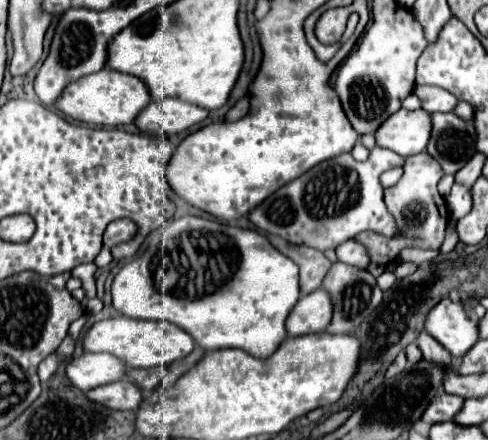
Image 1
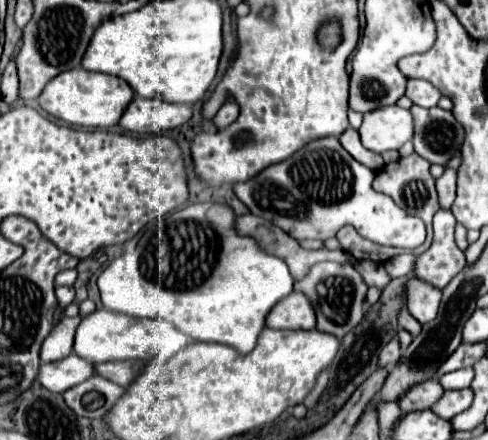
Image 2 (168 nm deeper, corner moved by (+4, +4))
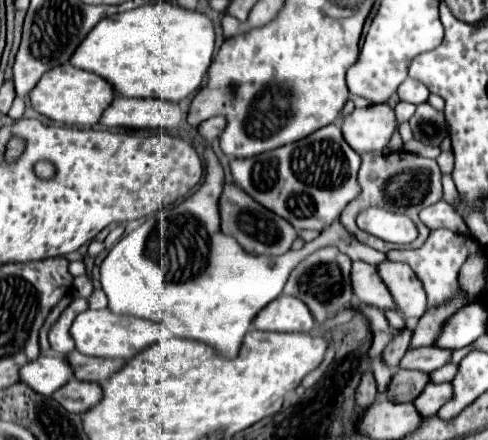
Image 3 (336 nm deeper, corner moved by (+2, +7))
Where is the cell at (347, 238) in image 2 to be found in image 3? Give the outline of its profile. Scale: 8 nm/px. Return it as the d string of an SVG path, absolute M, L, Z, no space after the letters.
M400 150L400 152L392 152L392 154L386 154L386 156L370 156L370 154L362 154L362 166L360 166L360 172L358 172L358 182L362 186L362 196L354 202L350 202L342 216L340 216L340 222L342 226L352 234L356 236L362 244L368 244L372 246L374 250L380 250L380 252L390 252L390 250L396 250L398 246L396 244L390 244L390 242L384 242L372 234L366 234L362 232L358 226L356 226L356 216L362 208L370 206L370 204L378 204L382 208L388 208L388 210L396 210L396 212L402 212L406 216L410 216L416 224L418 224L418 230L420 230L420 236L416 238L414 244L410 244L410 248L420 248L428 234L430 234L430 228L426 228L426 224L422 224L422 220L418 218L420 210L442 200L442 182L440 182L440 168L436 164L436 160L430 160L430 158L422 158L422 156L416 156L416 154L410 154L406 150Z

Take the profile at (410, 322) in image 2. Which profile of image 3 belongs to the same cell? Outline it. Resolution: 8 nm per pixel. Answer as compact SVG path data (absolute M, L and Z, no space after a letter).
M352 262L352 286L354 296L360 302L376 306L380 310L396 310L394 298L390 298L390 290L386 288L386 284L382 284L376 266L370 266L366 262Z

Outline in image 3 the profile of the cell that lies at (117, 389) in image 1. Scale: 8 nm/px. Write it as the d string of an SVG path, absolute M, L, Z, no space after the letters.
M70 380L66 386L58 388L52 398L60 402L66 410L74 414L84 414L94 402L102 400L102 386L100 384L86 384L82 380Z

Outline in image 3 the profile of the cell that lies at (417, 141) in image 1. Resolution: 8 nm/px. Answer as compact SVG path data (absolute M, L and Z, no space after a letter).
M388 104L356 108L342 124L346 142L358 152L382 152L398 128L396 112Z

